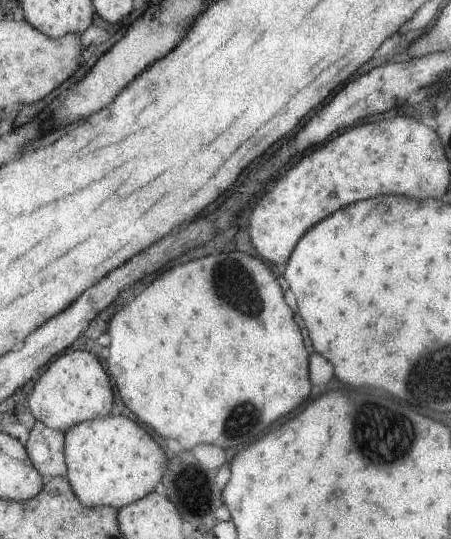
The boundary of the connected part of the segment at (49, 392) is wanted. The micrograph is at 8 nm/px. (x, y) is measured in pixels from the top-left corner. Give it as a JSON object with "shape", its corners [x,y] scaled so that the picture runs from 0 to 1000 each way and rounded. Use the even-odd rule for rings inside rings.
{"shape":[[[162,651],[137,657],[129,668],[120,668],[106,679],[106,686],[89,698],[75,714],[71,733],[60,742],[67,742],[67,761],[82,781],[93,781],[113,796],[144,801],[144,798],[177,787],[182,781],[244,770],[248,753],[253,753],[253,724],[239,694],[231,690],[226,672],[211,657],[197,651]]]}

